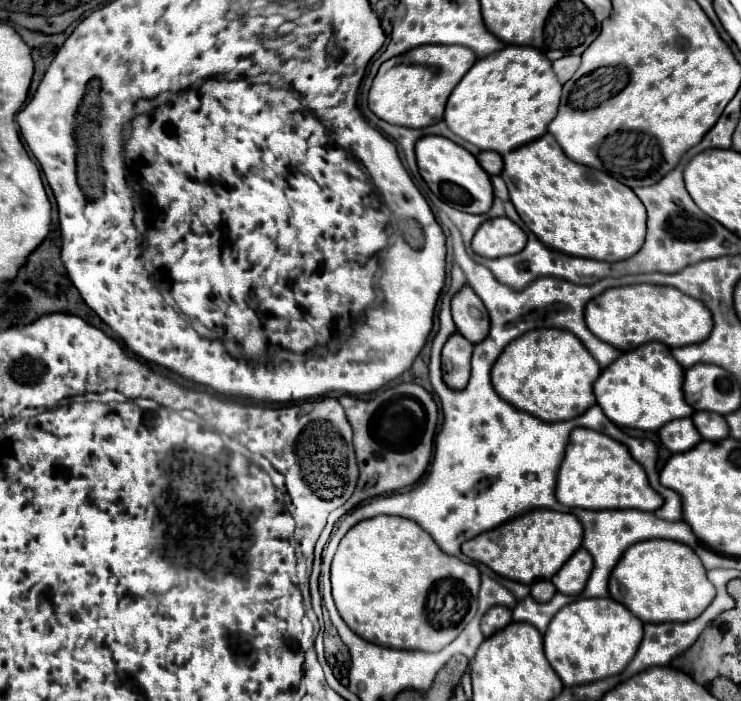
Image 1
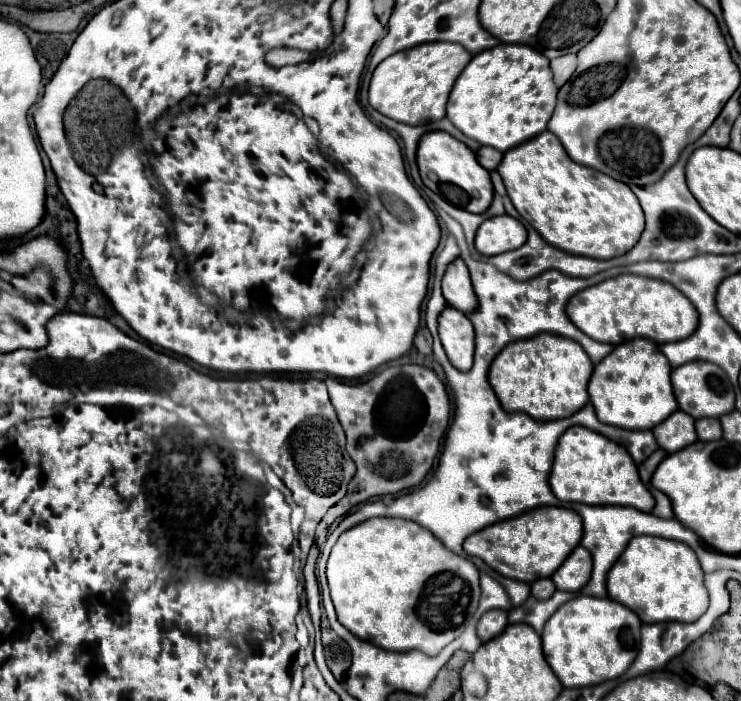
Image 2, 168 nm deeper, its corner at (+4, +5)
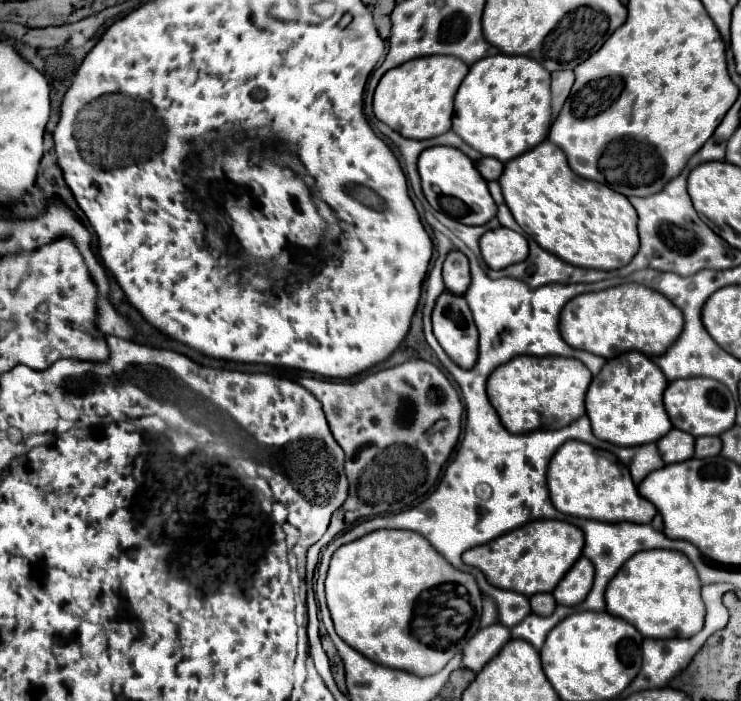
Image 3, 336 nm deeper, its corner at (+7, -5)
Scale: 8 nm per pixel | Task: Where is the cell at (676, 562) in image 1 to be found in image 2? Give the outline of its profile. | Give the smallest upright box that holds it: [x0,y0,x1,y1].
[607,536,708,622]

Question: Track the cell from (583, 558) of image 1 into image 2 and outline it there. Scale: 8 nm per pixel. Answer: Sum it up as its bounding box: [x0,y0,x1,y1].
[552,546,592,592]

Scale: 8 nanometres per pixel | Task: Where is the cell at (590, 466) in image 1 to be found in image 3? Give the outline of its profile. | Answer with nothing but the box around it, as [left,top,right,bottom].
[547,442,657,522]

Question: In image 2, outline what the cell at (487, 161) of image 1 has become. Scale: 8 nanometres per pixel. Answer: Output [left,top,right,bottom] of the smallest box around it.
[476,146,502,170]

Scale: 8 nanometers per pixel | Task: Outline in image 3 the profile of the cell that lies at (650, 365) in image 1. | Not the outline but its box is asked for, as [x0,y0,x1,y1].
[587,352,673,446]

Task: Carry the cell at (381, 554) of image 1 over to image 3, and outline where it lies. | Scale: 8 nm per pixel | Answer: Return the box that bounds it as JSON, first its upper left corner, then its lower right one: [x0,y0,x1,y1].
[325,530,481,676]

